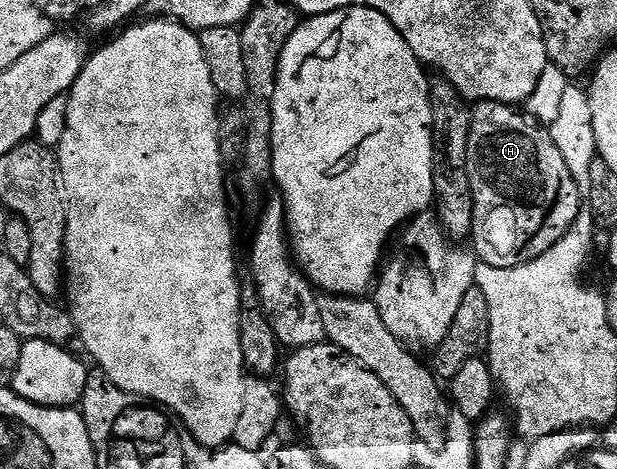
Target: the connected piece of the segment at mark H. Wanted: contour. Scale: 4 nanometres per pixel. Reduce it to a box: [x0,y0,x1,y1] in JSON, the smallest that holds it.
[468,102,584,269]

